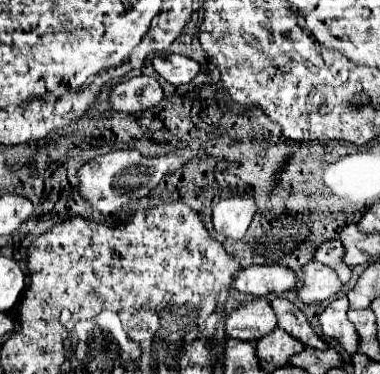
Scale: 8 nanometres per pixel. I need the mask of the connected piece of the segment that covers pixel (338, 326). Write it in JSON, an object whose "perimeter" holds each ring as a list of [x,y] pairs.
{"perimeter":[[[337,297],[323,309],[323,313],[319,315],[319,323],[325,337],[337,341],[349,355],[353,355],[359,351],[359,337],[355,327],[347,319],[347,309],[347,297]]]}

